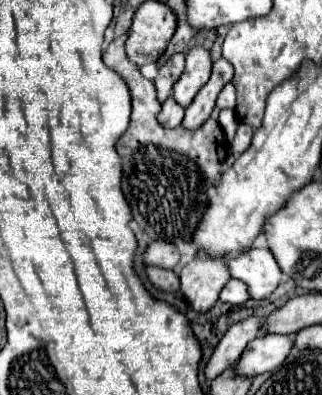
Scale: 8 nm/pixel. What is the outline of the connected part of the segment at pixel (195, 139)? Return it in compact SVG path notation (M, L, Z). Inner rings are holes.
M128 34L118 36L108 44L104 52L104 64L116 70L132 92L132 122L126 134L118 140L118 154L122 156L122 192L132 206L134 220L144 228L152 240L162 242L190 242L196 232L202 214L208 206L208 188L218 184L222 162L228 156L228 140L220 128L220 158L218 158L218 122L208 118L200 128L186 130L178 126L174 130L164 128L156 116L160 102L156 100L154 82L146 80L138 66L132 64L124 52Z

